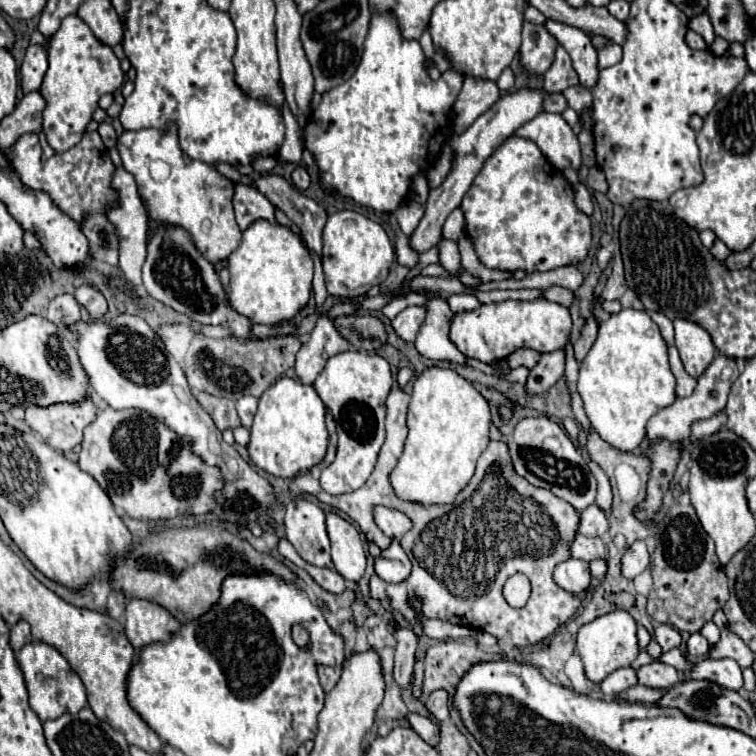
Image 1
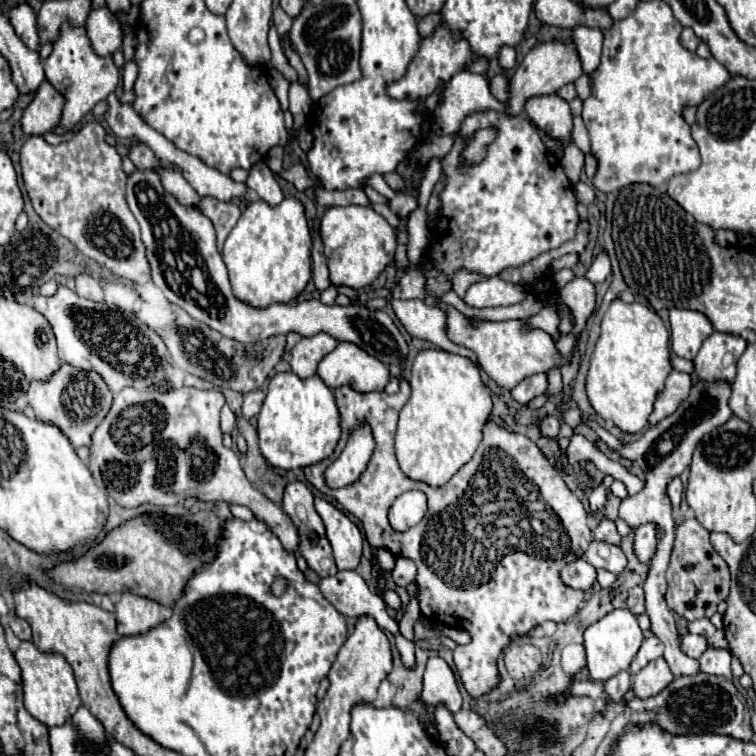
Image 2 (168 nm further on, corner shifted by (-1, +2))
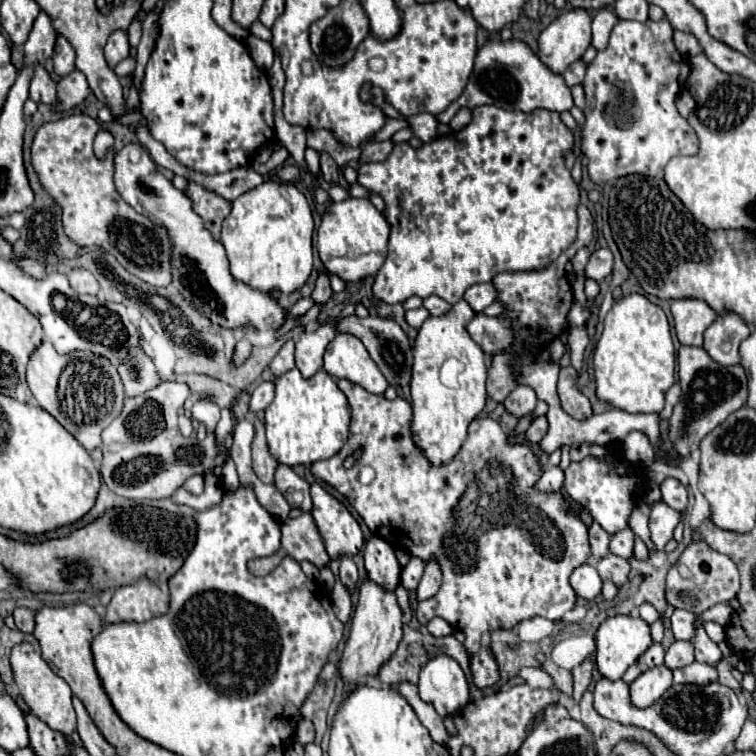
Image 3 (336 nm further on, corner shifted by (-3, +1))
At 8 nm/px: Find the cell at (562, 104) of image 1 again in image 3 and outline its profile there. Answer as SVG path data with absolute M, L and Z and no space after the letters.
M578 59L578 61L574 61L574 63L564 71L562 77L564 77L566 85L572 87L572 85L578 85L578 83L584 81L584 73L586 73L586 65L584 65L582 59Z

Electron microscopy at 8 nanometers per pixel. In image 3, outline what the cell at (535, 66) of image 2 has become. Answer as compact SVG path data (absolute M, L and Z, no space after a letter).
M572 9L556 17L538 39L538 57L554 73L564 73L590 45L592 17L586 9Z

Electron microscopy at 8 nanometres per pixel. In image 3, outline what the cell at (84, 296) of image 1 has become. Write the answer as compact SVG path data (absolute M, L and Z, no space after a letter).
M70 269L66 277L70 281L70 287L76 293L88 293L88 295L98 293L98 281L94 281L94 275L90 271L86 271L86 269Z

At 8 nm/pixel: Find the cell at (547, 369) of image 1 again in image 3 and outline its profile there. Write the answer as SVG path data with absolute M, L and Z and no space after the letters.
M518 385L518 389L514 389L508 397L506 397L506 401L504 401L504 409L510 413L510 415L514 415L514 417L524 417L524 415L528 415L528 413L532 413L534 411L534 407L536 407L536 393L534 393L534 389L530 389L528 385Z

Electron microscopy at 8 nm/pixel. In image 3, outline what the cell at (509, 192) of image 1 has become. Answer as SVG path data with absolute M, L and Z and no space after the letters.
M482 105L478 109L472 109L472 121L462 129L462 131L450 131L446 135L438 135L430 143L420 145L418 149L410 147L410 143L398 143L394 145L392 153L378 163L364 163L358 169L358 183L374 193L378 193L386 207L384 207L384 217L390 225L390 241L388 241L388 257L384 265L380 267L374 285L372 285L372 295L376 301L384 303L404 303L408 297L418 295L418 297L428 297L428 295L438 295L450 305L462 299L464 291L474 285L474 283L486 283L492 281L494 273L502 271L538 271L550 265L552 261L558 259L558 255L574 241L576 237L576 207L580 203L580 191L578 185L574 183L570 171L564 165L564 157L568 151L574 147L574 133L560 121L560 115L556 111L548 109L536 109L532 113L524 111L506 111L496 105Z

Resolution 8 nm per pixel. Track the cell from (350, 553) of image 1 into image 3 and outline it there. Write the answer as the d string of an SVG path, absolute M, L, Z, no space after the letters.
M320 483L310 485L310 495L314 503L312 515L326 543L328 555L356 555L364 545L364 537L358 521L352 517L346 505L332 497Z

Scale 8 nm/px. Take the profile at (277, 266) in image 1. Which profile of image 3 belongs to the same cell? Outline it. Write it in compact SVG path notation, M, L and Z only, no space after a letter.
M264 181L232 201L232 211L222 223L220 243L226 249L230 273L262 293L278 289L288 295L300 289L312 271L312 211L306 197L284 181Z

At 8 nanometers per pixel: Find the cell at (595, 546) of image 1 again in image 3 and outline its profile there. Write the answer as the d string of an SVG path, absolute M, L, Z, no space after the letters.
M608 553L602 561L596 563L596 569L604 581L612 581L616 587L622 587L628 581L630 563L622 557L614 557L612 553Z

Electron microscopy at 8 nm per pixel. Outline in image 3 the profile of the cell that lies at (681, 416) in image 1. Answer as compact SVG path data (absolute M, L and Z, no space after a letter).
M736 313L718 315L704 331L704 349L720 365L740 363L738 347L750 335L750 325Z

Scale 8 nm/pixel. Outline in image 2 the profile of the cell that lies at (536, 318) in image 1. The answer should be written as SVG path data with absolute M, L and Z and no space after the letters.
M542 308L538 314L528 316L528 318L524 320L524 328L526 328L526 330L534 330L534 328L544 330L546 334L552 336L554 342L558 342L560 336L562 336L560 330L558 330L558 326L560 326L558 314L556 314L554 310L548 310L548 308Z

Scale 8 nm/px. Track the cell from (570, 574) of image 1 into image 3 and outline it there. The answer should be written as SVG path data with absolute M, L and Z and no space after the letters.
M582 565L578 567L572 577L570 577L570 585L576 591L576 595L580 595L586 601L594 601L600 591L602 591L602 579L598 575L598 571L592 565Z

